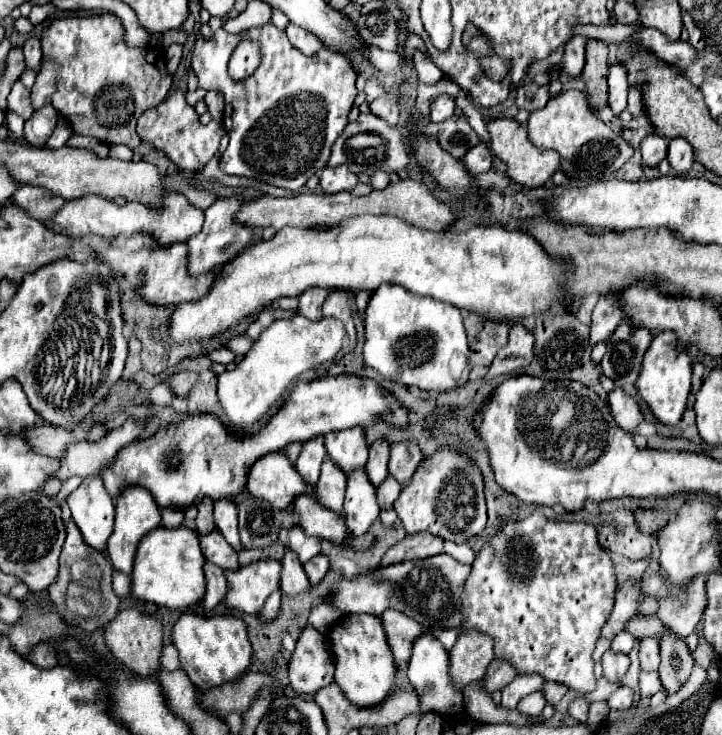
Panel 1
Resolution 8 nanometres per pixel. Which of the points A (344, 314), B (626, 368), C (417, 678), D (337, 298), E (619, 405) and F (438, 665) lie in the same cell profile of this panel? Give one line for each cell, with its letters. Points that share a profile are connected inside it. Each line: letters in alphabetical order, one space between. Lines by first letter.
A D
B
C F
E

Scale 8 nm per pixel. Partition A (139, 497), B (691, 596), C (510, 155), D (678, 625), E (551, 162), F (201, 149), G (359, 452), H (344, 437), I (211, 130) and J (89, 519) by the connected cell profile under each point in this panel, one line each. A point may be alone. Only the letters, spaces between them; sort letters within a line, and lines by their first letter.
A
B D
C E
F I
G H
J

